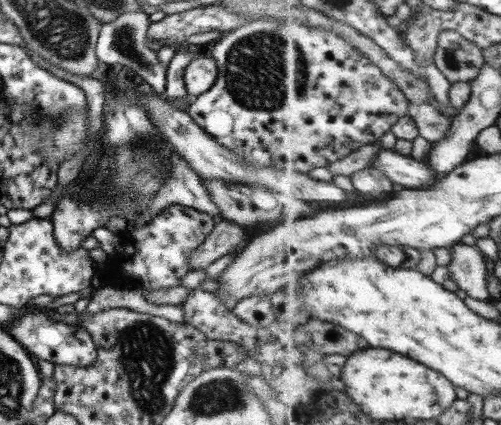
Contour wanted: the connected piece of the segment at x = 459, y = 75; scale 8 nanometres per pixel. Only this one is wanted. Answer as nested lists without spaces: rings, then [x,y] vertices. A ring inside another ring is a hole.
[[[448,30],[440,36],[436,65],[445,71],[451,82],[475,80],[484,69],[485,59],[484,50],[459,31]]]

